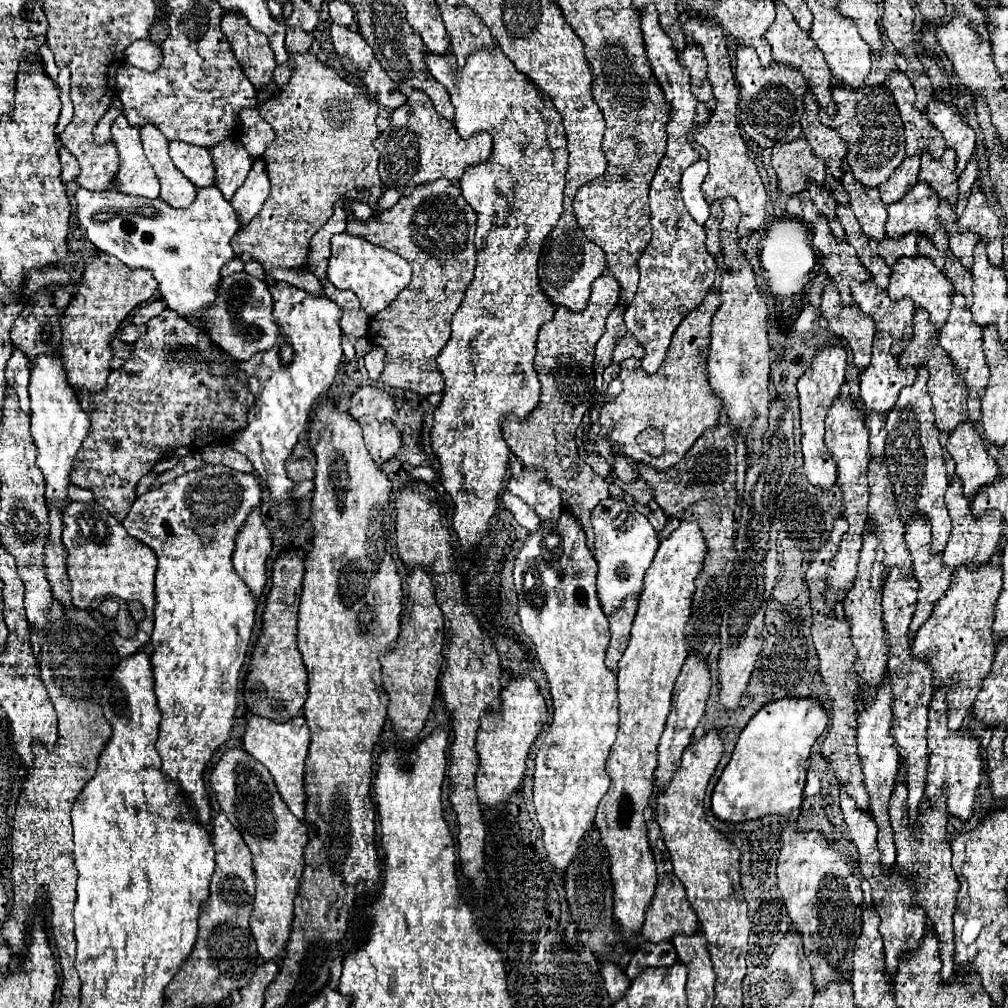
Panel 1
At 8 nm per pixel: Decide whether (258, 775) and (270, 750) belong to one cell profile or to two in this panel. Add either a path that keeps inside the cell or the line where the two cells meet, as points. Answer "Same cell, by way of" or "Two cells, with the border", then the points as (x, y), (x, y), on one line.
Two cells, with the border (242, 748), (248, 755), (251, 755), (268, 769), (288, 809), (300, 821), (304, 822)

